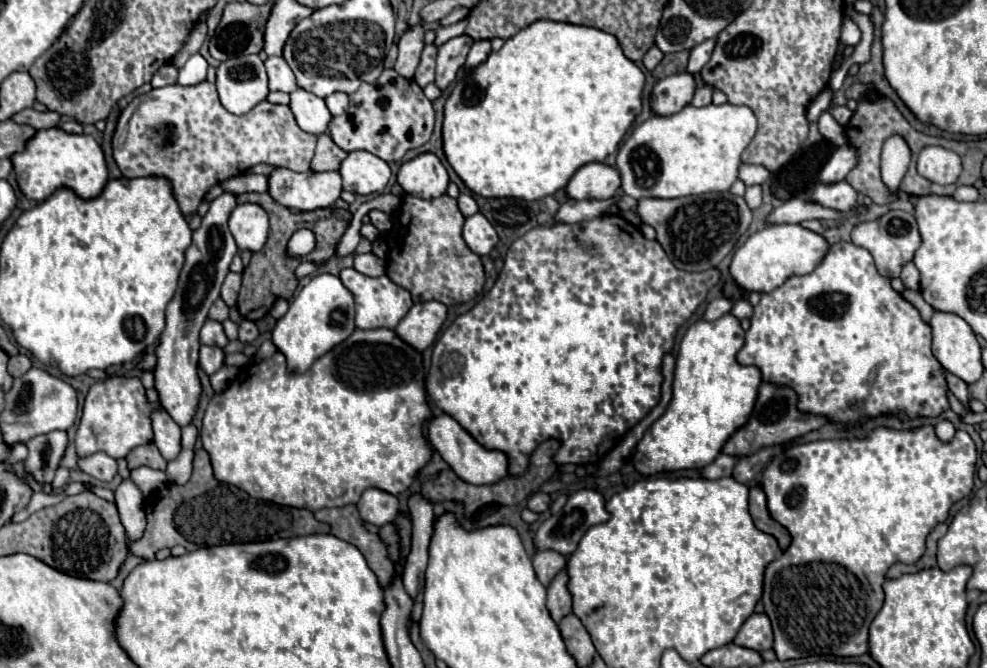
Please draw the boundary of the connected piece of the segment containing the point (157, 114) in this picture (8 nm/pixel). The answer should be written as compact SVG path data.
M203 81L193 87L167 85L135 97L121 111L121 117L113 133L113 159L119 165L121 173L125 177L143 177L143 175L169 177L175 189L175 199L179 199L179 207L185 217L197 213L199 203L203 201L205 193L213 185L237 177L253 165L269 163L291 171L309 171L311 159L315 155L315 147L317 147L317 137L297 127L293 113L289 111L287 105L273 105L269 101L261 101L249 113L237 117L221 105L217 89L209 81Z

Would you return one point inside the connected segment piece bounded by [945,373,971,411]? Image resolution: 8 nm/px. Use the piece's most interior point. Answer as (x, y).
(958, 388)

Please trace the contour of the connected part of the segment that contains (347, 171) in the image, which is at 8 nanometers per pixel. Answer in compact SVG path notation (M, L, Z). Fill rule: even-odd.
M351 151L343 159L339 173L343 189L357 195L381 193L391 177L389 165L369 151Z

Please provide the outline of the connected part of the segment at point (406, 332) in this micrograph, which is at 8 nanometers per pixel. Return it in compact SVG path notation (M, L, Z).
M439 301L417 303L401 319L395 333L417 351L425 351L441 331L447 317L447 307Z

